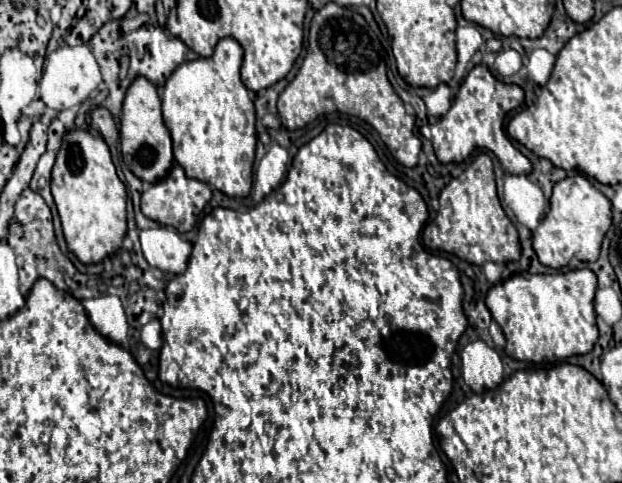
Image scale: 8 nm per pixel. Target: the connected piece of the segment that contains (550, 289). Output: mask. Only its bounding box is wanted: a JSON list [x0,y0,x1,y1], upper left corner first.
[485,269,599,363]

